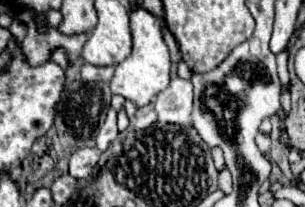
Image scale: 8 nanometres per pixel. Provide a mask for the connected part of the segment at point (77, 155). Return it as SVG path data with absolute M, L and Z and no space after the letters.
M80 148L70 158L70 174L74 178L88 178L92 176L94 166L100 160L100 152L94 148Z

